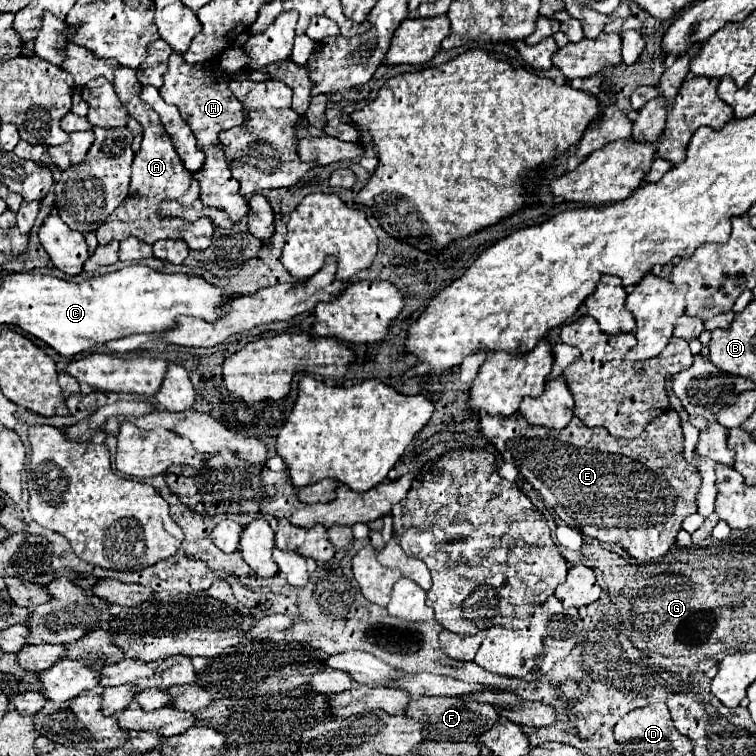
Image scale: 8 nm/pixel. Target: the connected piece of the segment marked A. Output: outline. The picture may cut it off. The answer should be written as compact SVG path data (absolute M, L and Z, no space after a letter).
M120 66L114 72L114 90L120 96L122 104L128 108L128 114L134 116L142 124L144 140L142 140L142 148L136 152L134 162L132 162L132 182L130 182L128 198L120 204L120 208L114 212L114 216L106 222L104 228L100 224L100 228L96 230L98 242L106 244L110 240L124 240L128 236L136 236L148 244L154 244L156 240L180 238L192 250L208 248L212 244L212 232L214 232L214 224L210 218L198 218L198 222L196 220L188 222L176 216L164 218L160 212L156 212L160 202L164 200L176 200L180 204L194 204L194 200L198 198L198 184L190 176L190 172L184 168L170 136L164 132L160 124L158 114L140 100L140 82L136 78L136 72L132 68Z

